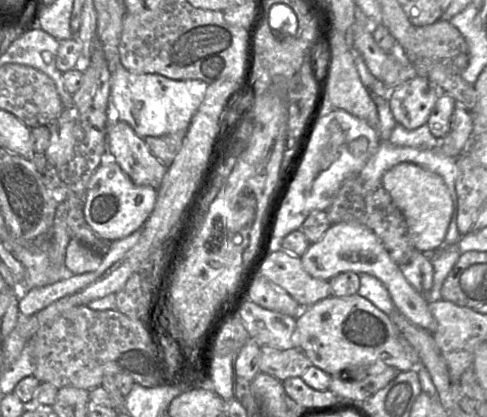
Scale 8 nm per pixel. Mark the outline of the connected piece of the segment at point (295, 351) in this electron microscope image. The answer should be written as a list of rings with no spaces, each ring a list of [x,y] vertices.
[[[270,346],[260,347],[259,372],[269,374],[280,381],[290,377],[301,377],[312,365],[297,347],[280,350]]]

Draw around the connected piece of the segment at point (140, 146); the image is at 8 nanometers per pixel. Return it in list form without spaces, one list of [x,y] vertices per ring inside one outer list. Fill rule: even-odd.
[[[118,119],[111,120],[107,129],[107,151],[134,184],[150,186],[156,190],[160,187],[167,167],[151,153],[143,138],[127,123]]]

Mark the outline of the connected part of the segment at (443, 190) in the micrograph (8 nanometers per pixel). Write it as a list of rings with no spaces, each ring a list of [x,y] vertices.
[[[402,162],[384,173],[381,184],[401,211],[410,240],[416,250],[433,253],[444,245],[452,208],[448,189],[440,176],[416,164]]]

